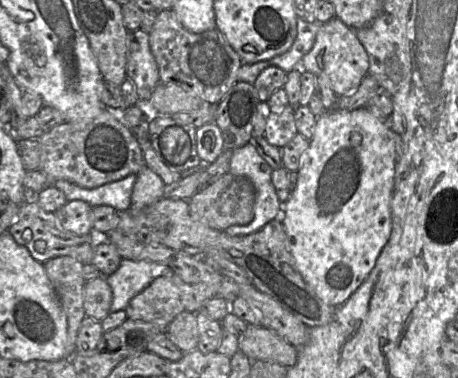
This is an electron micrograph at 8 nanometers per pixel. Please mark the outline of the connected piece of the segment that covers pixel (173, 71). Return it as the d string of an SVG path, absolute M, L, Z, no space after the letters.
M172 9L162 10L157 13L153 28L149 33L149 44L159 69L159 82L175 83L185 91L210 104L218 104L238 81L238 70L243 63L224 35L218 29L193 33L181 24Z

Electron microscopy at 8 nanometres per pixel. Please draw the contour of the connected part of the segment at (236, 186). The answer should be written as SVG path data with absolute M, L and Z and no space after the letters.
M226 173L212 184L197 191L189 200L191 214L207 226L224 231L231 225L246 225L253 220L255 189L244 176Z

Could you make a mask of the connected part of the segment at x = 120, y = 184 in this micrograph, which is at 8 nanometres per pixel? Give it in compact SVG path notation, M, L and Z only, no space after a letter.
M130 174L120 180L96 188L83 188L66 180L58 180L53 186L61 190L68 201L82 200L91 207L107 205L118 212L128 210L137 175Z

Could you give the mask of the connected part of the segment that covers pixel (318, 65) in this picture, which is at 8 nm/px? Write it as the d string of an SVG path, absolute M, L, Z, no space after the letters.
M334 17L328 22L320 24L313 48L302 58L300 68L315 76L325 76L334 93L337 96L344 96L357 90L368 74L369 58L355 30L348 27L339 18Z

